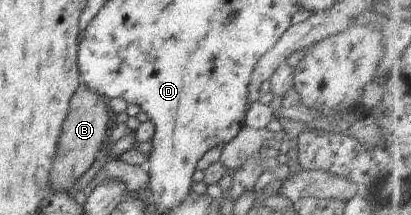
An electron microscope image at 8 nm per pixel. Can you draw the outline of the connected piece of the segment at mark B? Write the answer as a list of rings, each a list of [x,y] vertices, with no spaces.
[[[80,84],[72,96],[68,115],[62,123],[60,137],[56,145],[56,159],[52,161],[50,169],[50,187],[52,191],[64,191],[68,193],[88,169],[92,166],[96,157],[99,155],[100,147],[108,136],[108,106],[107,99],[92,91],[86,85]]]

